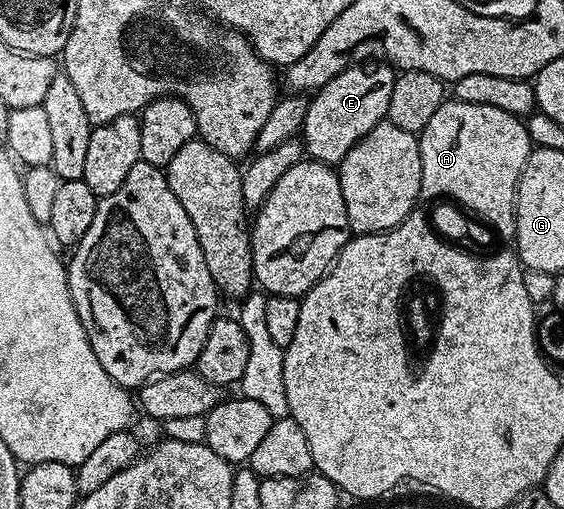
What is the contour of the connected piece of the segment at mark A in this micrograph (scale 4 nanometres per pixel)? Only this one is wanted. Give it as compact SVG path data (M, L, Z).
M446 99L419 135L421 197L448 199L472 211L499 236L516 238L517 184L530 152L529 132L522 118L499 111L499 107Z

